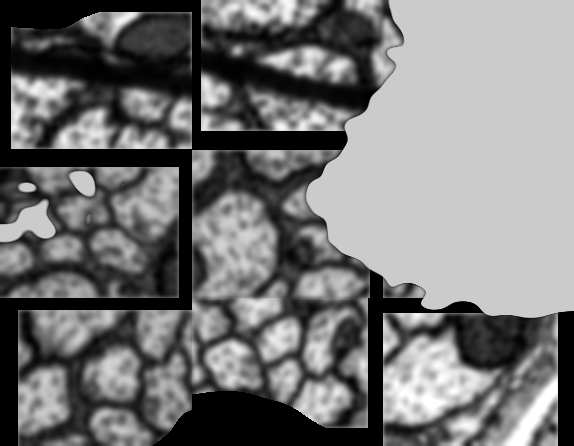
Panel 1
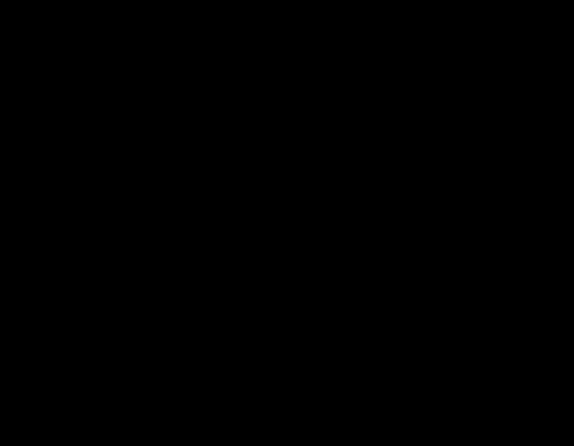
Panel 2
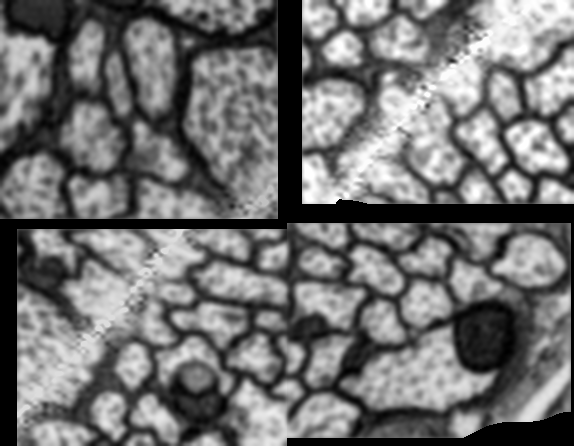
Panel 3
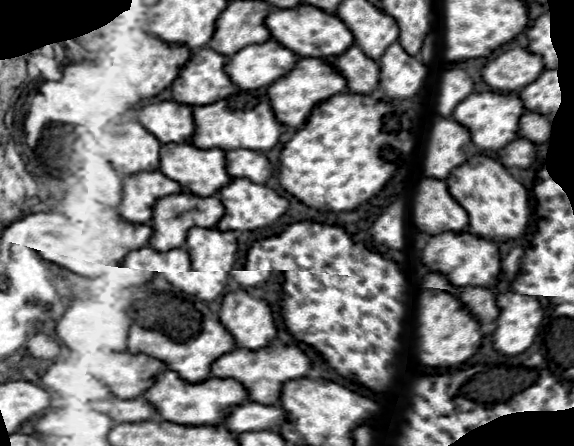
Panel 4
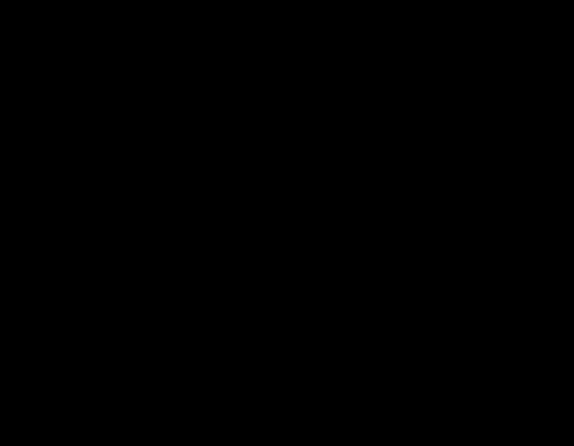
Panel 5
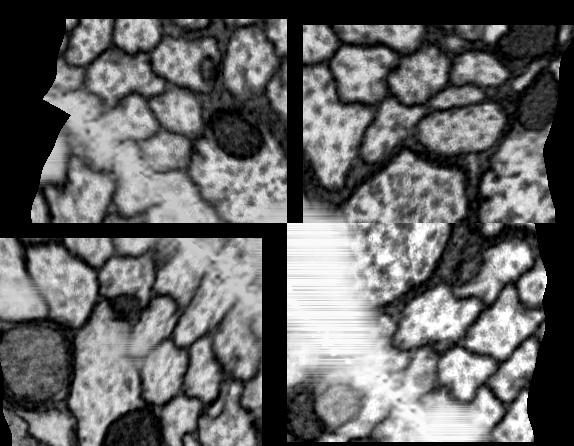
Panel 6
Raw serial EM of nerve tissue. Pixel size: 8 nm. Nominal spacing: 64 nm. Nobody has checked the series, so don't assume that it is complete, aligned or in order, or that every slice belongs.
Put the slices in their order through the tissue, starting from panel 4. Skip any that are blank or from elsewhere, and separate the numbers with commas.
4, 3, 6, 1

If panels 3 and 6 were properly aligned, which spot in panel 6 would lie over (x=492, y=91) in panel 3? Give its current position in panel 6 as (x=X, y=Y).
(x=172, y=135)

